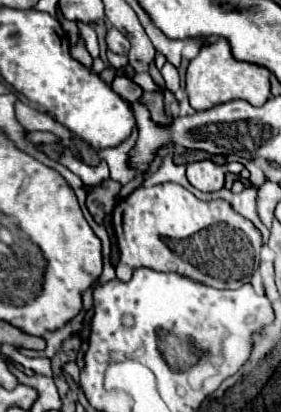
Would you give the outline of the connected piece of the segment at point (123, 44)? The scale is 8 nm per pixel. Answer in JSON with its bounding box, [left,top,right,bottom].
[107,28,131,54]

